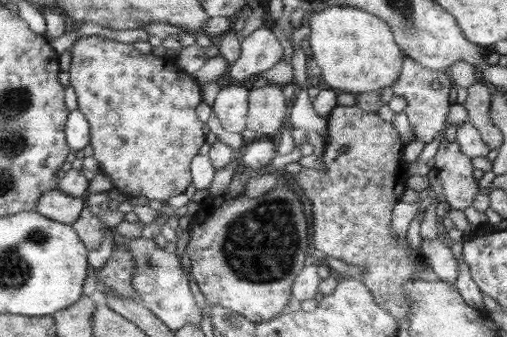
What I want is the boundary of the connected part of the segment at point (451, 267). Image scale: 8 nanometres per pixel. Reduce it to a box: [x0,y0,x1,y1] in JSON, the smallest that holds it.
[420,238,458,284]

